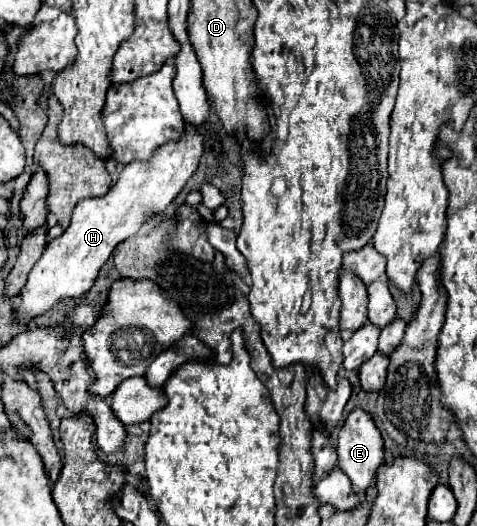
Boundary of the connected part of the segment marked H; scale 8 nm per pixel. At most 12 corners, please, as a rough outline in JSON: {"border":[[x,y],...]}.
{"border":[[205,136],[127,164],[83,198],[19,292],[29,322],[81,296],[115,246],[183,190]]}

